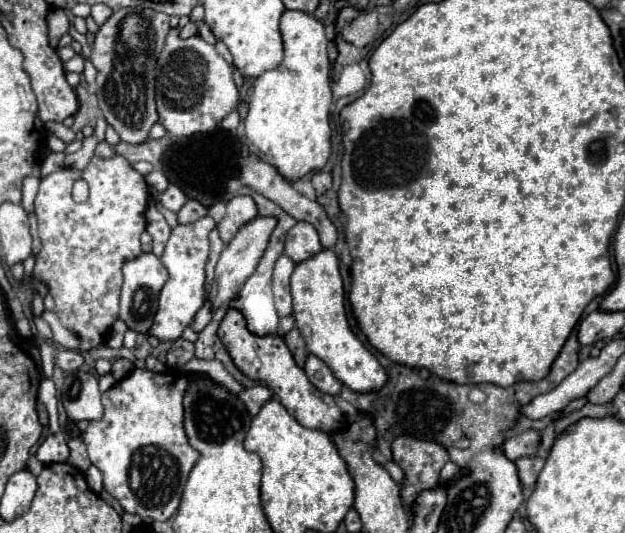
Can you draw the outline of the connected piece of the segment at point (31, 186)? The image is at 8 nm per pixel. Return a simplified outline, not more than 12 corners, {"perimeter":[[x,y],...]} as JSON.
{"perimeter":[[39,179],[23,181],[23,201],[27,213],[33,213],[33,199],[37,195]]}

